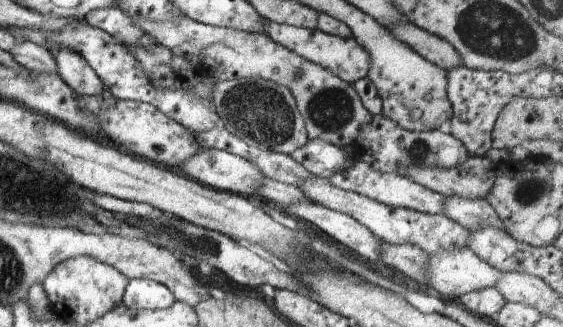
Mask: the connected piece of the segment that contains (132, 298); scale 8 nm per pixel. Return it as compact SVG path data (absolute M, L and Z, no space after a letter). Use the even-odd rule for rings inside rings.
M130 279L123 302L132 310L158 310L172 306L175 296L164 284L152 279Z

